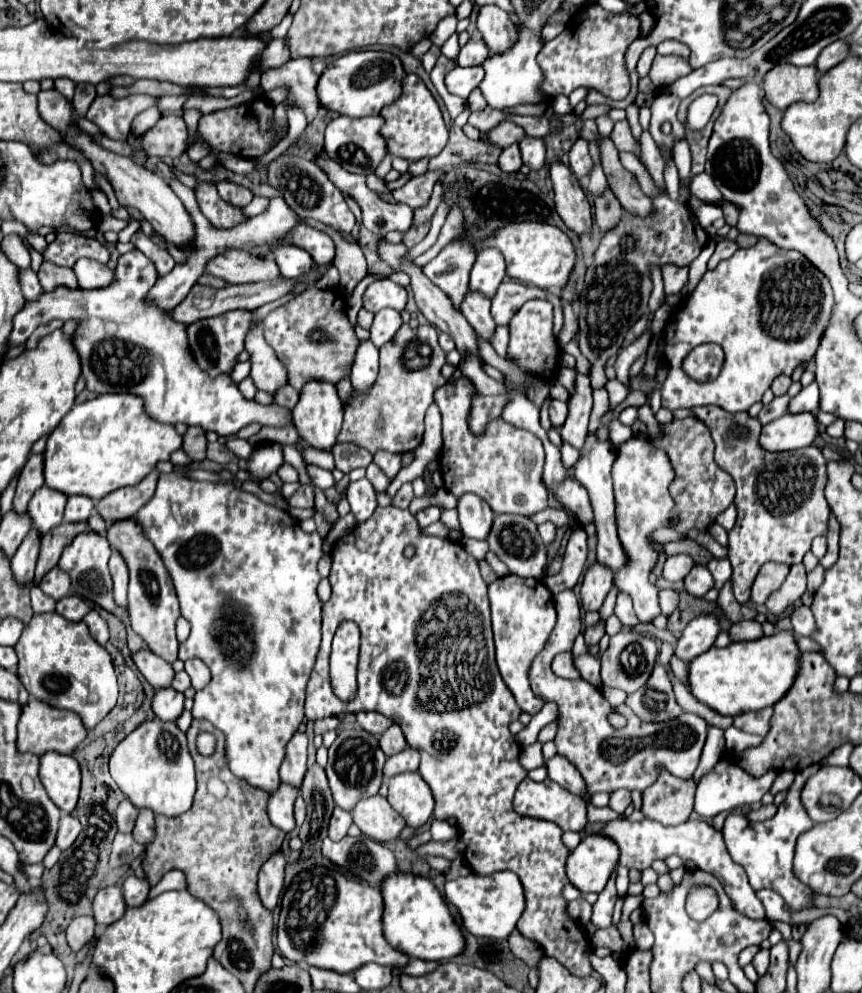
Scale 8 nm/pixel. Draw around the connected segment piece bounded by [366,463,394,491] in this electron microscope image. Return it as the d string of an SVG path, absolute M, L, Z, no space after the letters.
M370 463L370 467L366 469L366 479L374 485L376 491L386 491L386 487L394 481L394 477L388 477L376 463Z

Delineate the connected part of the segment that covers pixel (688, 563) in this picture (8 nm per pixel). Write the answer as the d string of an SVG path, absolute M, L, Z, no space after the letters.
M672 555L664 563L662 577L668 581L680 581L688 575L688 571L694 567L694 561L690 555Z

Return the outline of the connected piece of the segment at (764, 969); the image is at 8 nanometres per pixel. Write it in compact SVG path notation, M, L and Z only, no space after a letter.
M760 949L760 953L754 957L752 965L756 967L758 975L760 975L760 977L764 977L764 975L768 973L768 965L770 965L770 953L768 953L766 949Z

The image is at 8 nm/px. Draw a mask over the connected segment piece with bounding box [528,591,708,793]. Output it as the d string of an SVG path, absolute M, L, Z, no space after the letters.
M574 591L558 593L554 597L554 603L558 613L556 627L550 633L544 649L534 657L528 677L530 677L530 687L538 699L546 703L554 701L558 705L558 719L556 719L558 733L554 737L558 755L566 757L582 773L590 793L600 793L600 791L612 793L616 789L634 791L638 789L638 779L650 785L658 777L656 769L658 763L666 765L666 769L670 769L670 773L678 777L692 777L692 773L700 763L700 753L706 741L708 723L696 713L682 713L680 717L662 721L658 725L640 723L630 707L620 705L618 711L622 711L628 717L628 725L624 729L610 727L606 715L614 707L604 699L598 687L584 681L582 677L562 679L554 675L554 671L550 669L554 655L570 651L574 639L582 629L582 611Z

